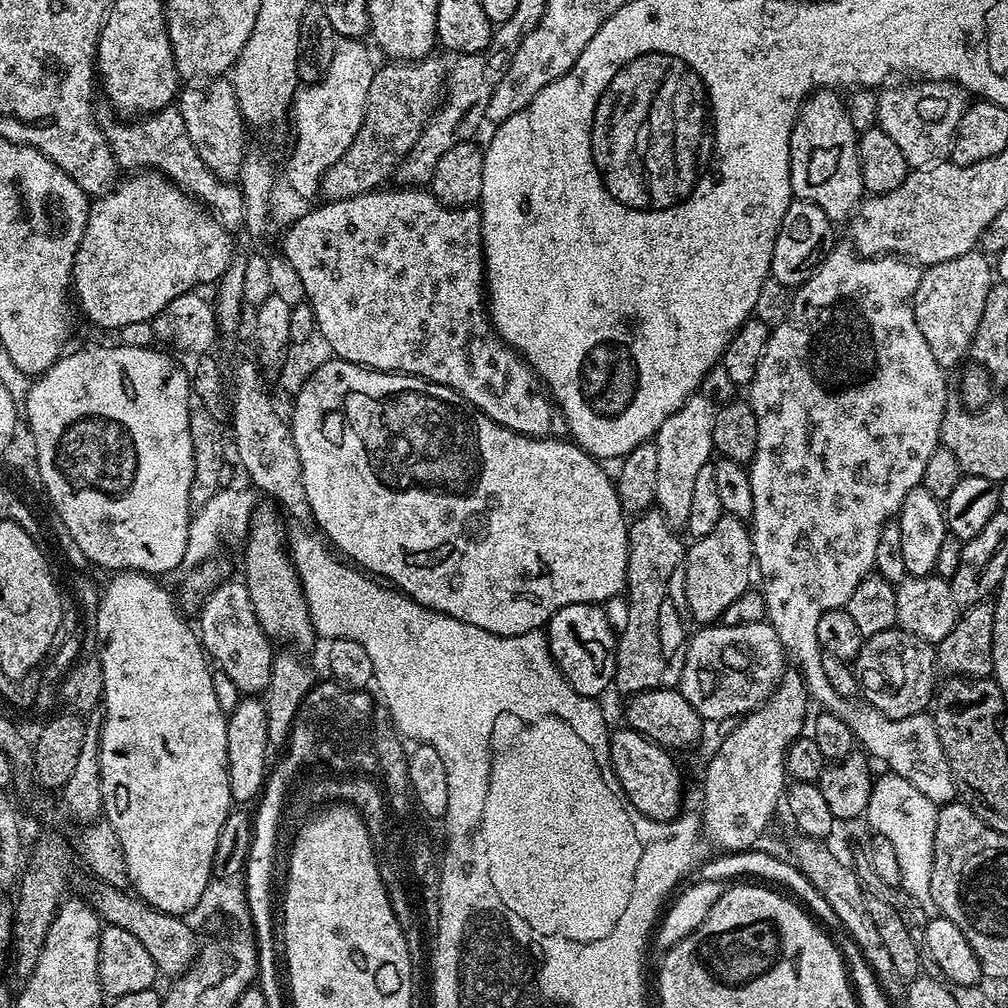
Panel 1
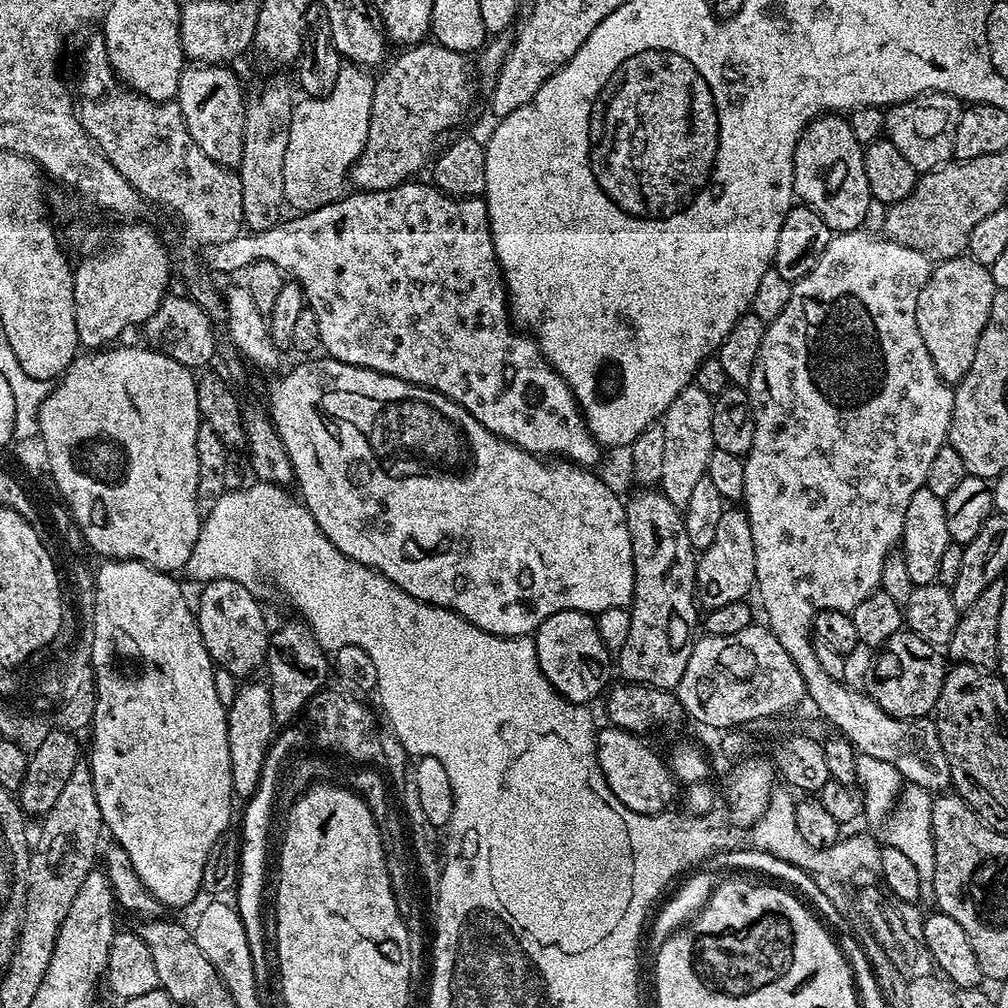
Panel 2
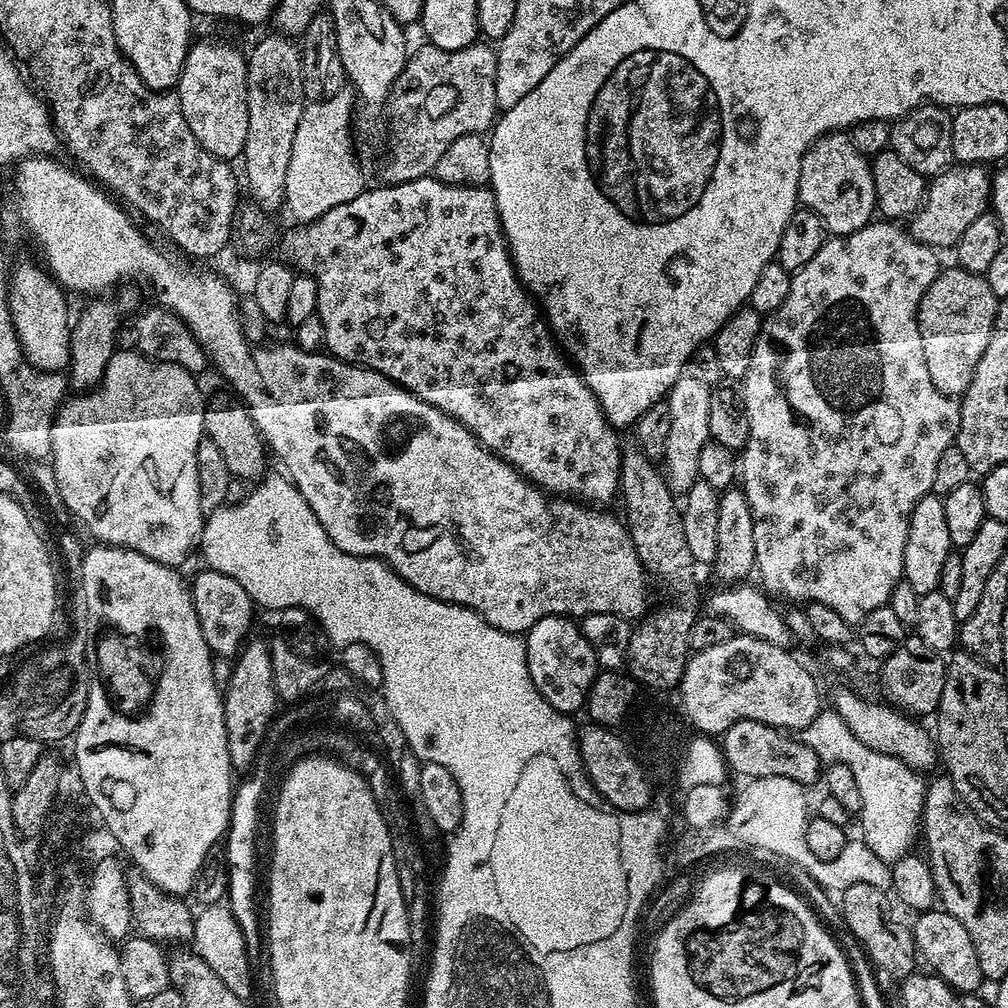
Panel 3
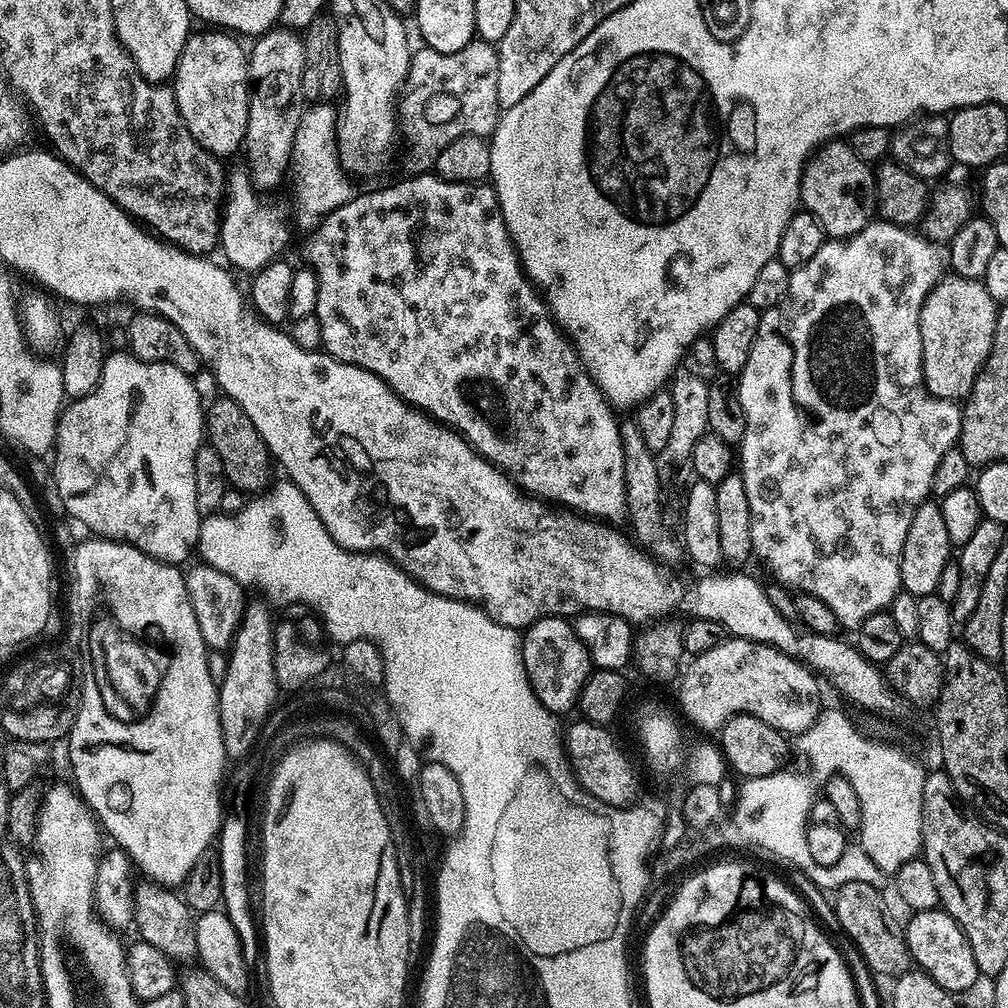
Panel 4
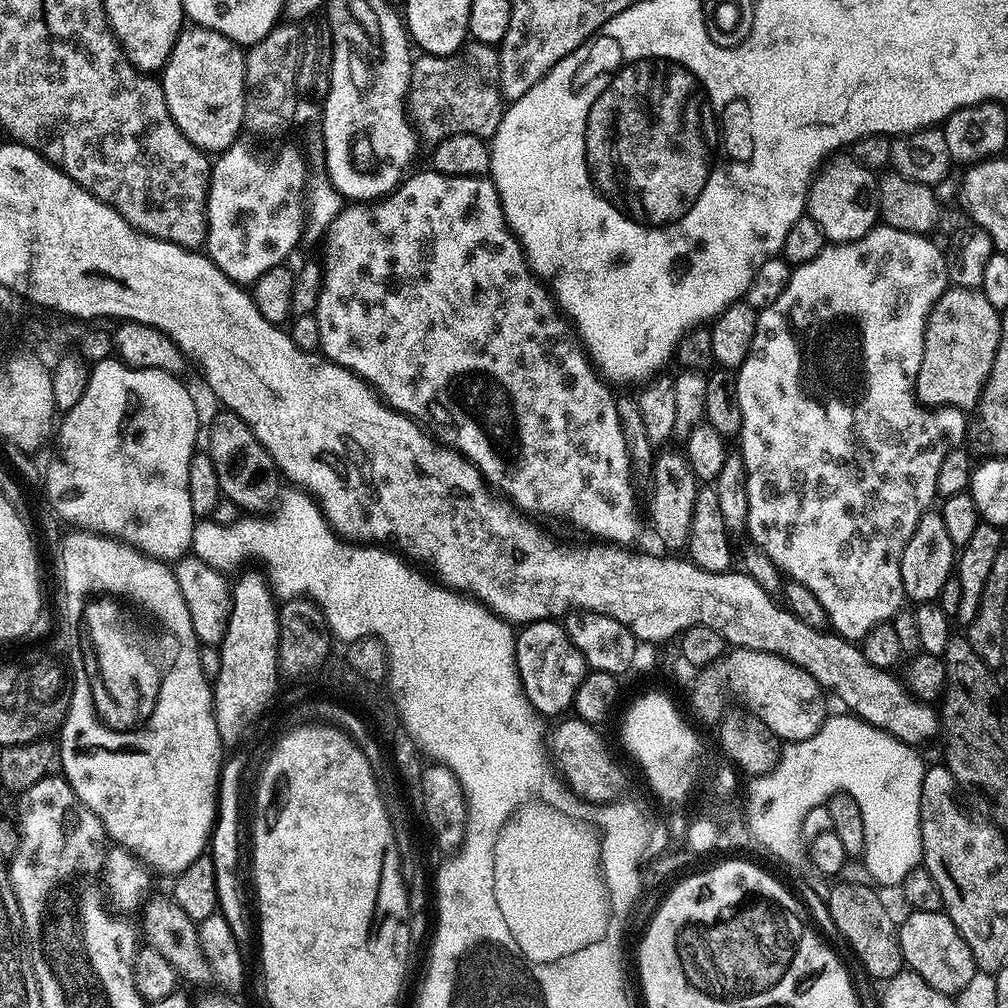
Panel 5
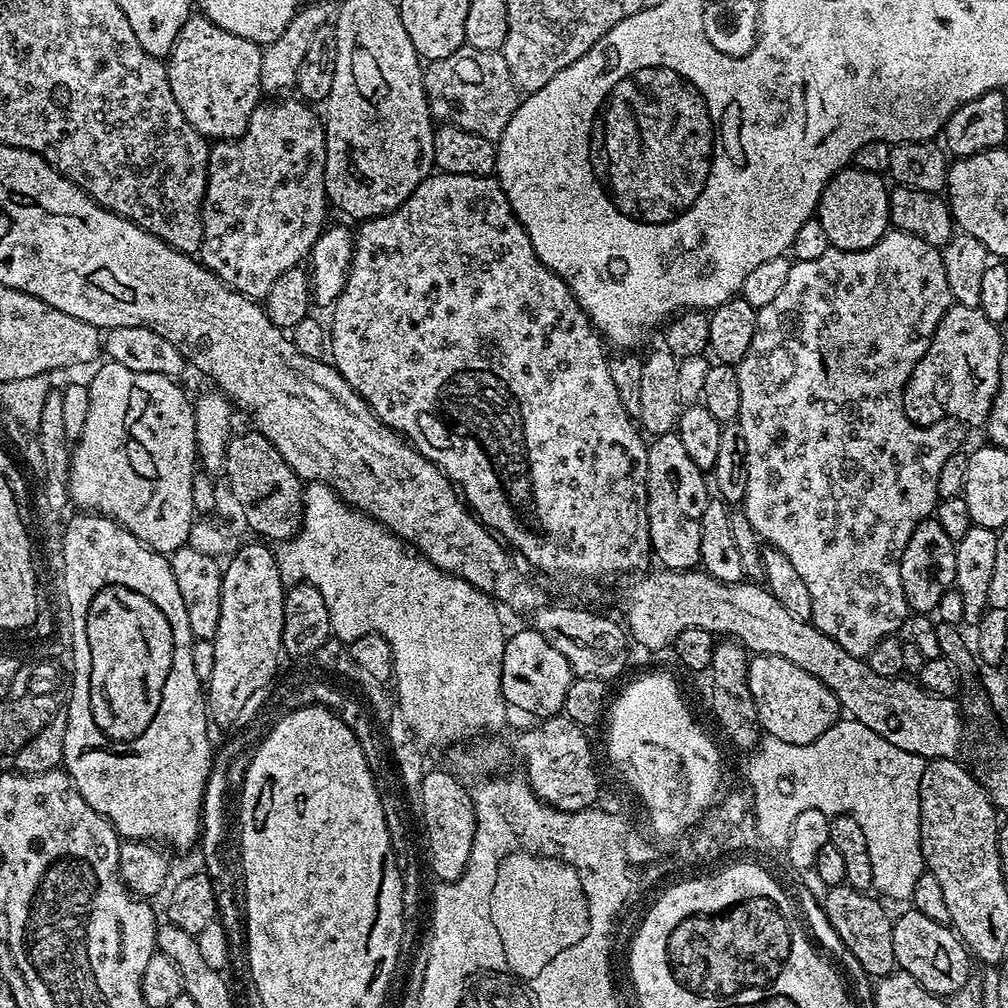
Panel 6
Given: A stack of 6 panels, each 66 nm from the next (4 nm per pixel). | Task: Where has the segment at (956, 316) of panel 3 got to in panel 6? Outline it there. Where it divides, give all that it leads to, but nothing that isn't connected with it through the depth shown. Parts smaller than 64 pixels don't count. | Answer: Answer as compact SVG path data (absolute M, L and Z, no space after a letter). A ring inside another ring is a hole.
M953 303L946 310L942 322L934 330L934 338L926 354L914 366L910 378L904 387L904 413L911 424L928 428L939 420L958 420L969 429L983 429L988 422L988 415L998 390L1000 381L1000 359L1005 337L1000 337L1001 329L979 308Z

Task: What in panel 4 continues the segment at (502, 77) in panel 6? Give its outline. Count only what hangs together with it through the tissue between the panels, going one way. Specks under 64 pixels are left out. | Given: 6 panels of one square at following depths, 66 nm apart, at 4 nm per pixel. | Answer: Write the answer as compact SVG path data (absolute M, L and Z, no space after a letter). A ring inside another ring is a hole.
M474 38L457 52L439 52L427 46L411 53L408 62L406 91L399 97L398 112L402 117L402 132L408 135L408 172L424 174L435 165L438 154L459 136L491 137L502 115L498 102L499 51L489 41Z

